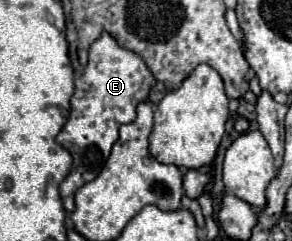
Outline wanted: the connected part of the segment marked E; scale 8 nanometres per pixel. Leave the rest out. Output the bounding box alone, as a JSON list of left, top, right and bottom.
[56,33,156,213]

